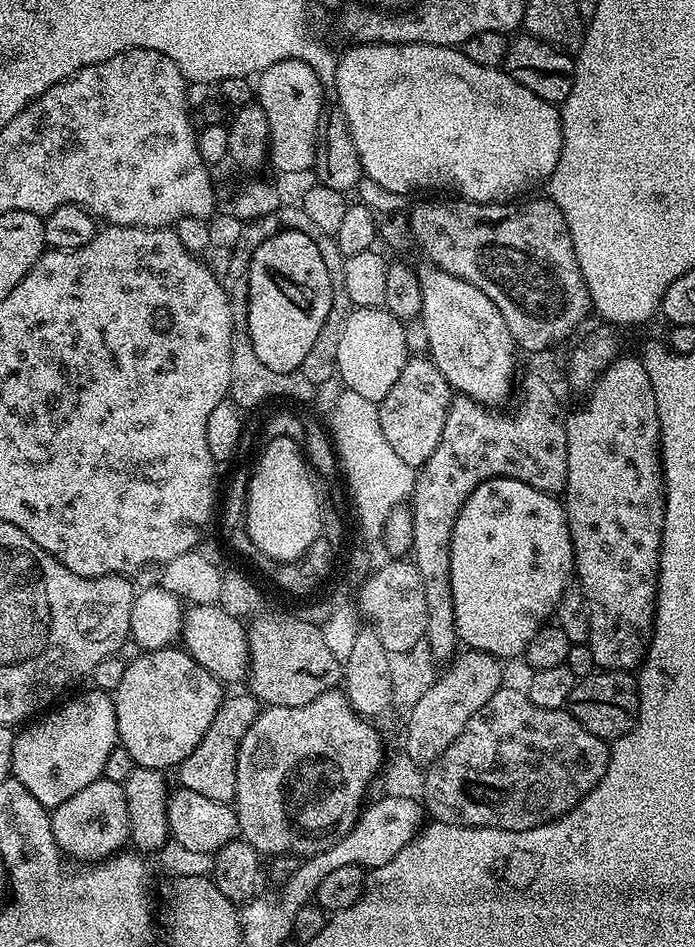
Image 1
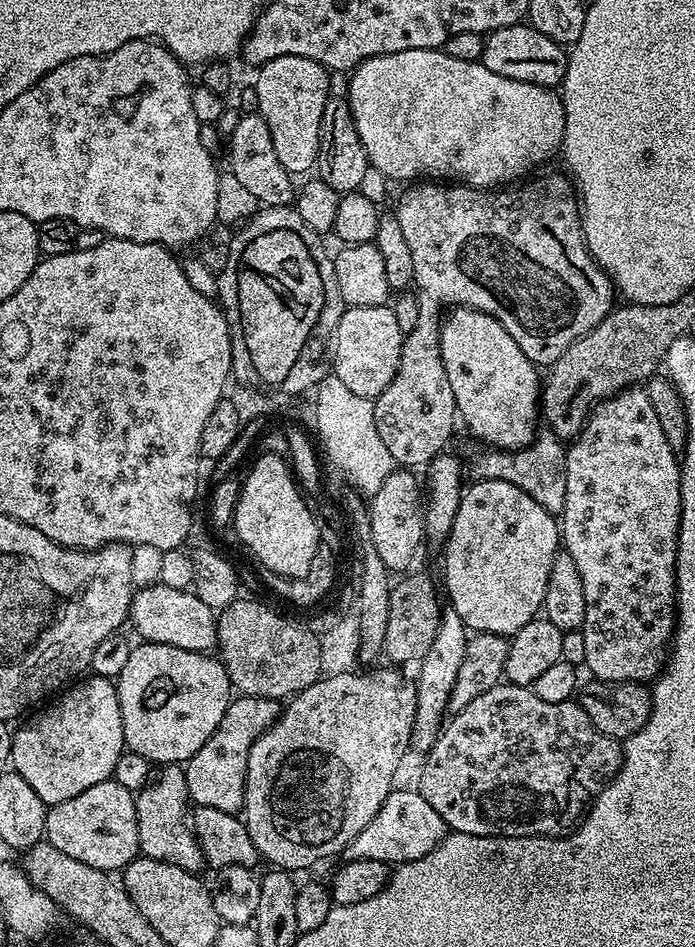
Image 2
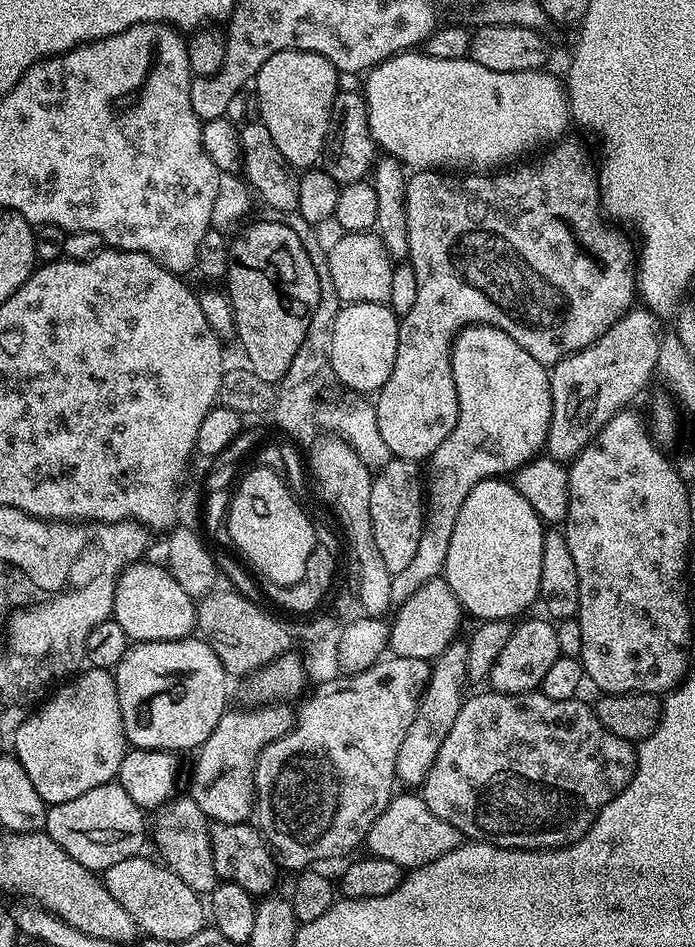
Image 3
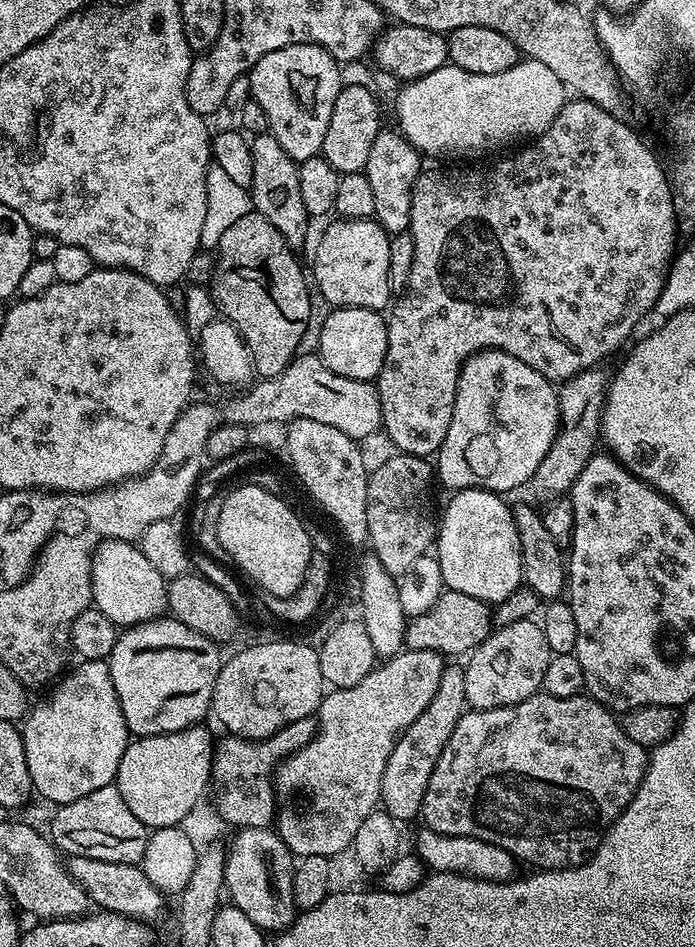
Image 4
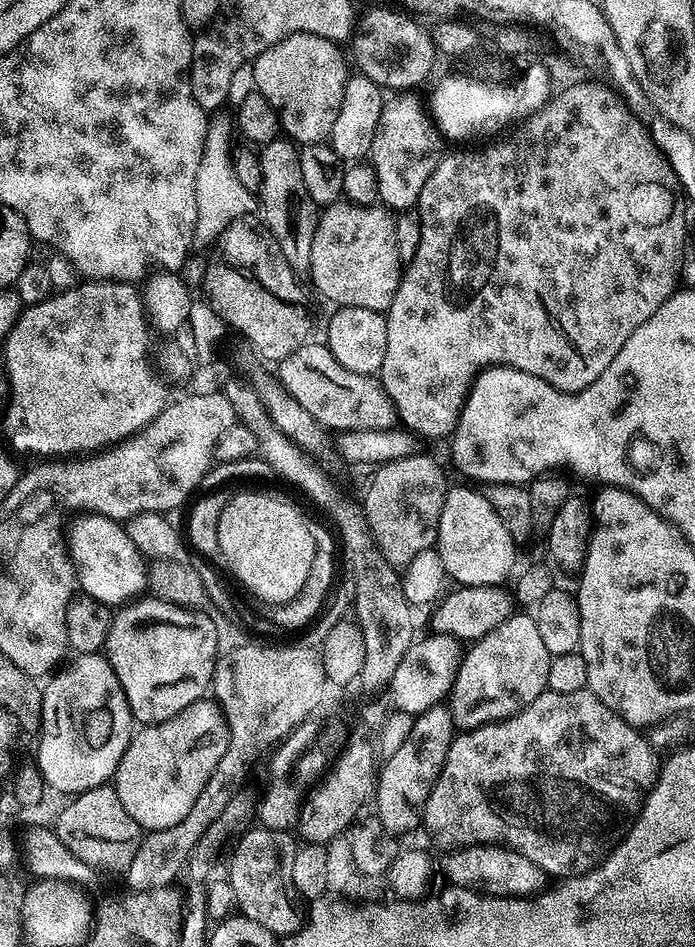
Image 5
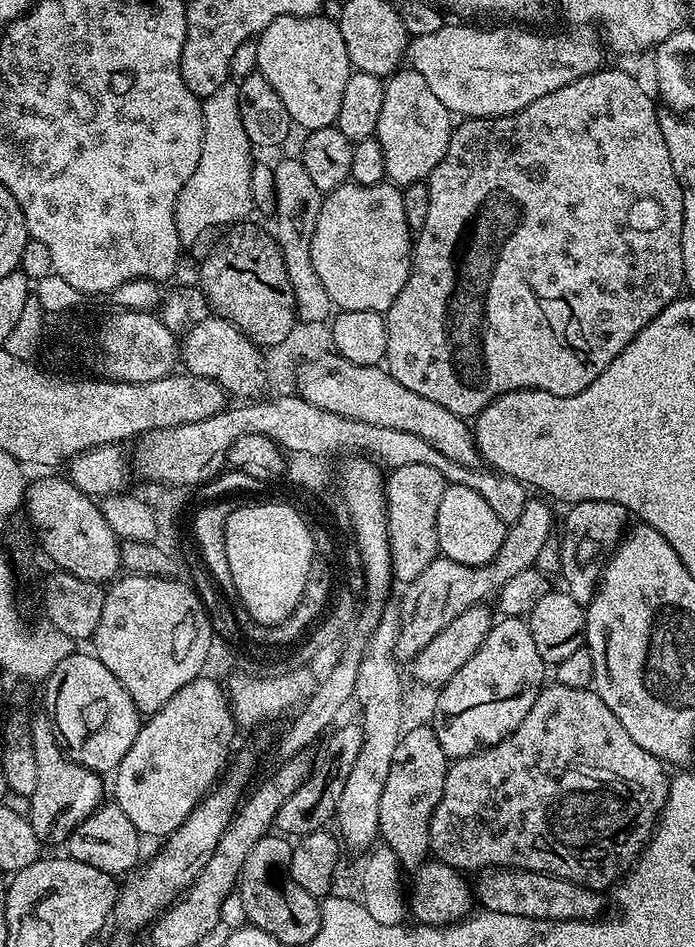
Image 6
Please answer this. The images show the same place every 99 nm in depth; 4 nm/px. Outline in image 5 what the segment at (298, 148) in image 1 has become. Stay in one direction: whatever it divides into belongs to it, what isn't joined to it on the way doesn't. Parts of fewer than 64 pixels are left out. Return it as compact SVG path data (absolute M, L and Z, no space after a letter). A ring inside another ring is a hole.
M291 32L252 61L255 91L261 92L270 102L270 106L274 106L280 116L283 135L297 145L318 144L331 137L334 118L338 118L338 110L342 106L343 90L350 79L350 64L345 53L344 56L340 53L340 48L337 41L327 40L318 34Z

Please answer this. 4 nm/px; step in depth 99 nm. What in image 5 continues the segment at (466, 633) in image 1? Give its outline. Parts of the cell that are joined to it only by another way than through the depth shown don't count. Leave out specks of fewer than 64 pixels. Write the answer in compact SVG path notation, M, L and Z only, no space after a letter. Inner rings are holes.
M452 486L442 506L434 548L441 554L447 575L456 579L457 585L490 586L503 585L504 579L513 575L518 544L510 538L510 530L502 526L502 518L494 514L494 506L486 502L483 491Z

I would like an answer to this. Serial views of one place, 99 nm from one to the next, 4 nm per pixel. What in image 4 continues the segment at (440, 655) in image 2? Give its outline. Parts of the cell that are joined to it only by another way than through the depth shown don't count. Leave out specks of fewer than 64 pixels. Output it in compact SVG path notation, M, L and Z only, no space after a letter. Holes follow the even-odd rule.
M449 663L442 670L442 678L438 678L438 690L434 690L434 698L430 698L430 706L414 718L414 722L406 731L396 738L390 758L386 762L386 770L382 770L382 786L380 787L380 804L397 822L417 819L424 801L424 791L430 782L430 774L434 774L436 759L446 750L446 742L450 742L450 734L454 734L454 726L458 726L458 718L462 718L468 708L466 698L466 678L463 667L459 663Z

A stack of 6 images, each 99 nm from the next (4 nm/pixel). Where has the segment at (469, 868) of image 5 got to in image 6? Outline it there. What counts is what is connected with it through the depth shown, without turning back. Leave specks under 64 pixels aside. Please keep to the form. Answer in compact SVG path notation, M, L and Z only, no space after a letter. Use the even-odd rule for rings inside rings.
M486 868L474 880L474 896L481 909L518 914L539 920L595 920L604 908L604 896L569 880L525 868Z

